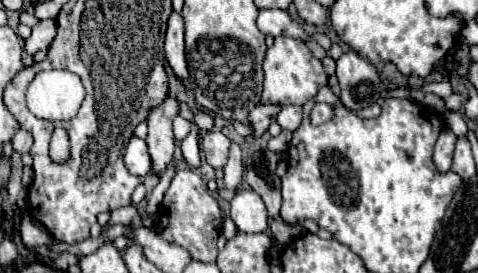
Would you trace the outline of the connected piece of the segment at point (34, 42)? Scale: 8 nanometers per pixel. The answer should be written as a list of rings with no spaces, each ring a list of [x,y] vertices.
[[[49,18],[49,20],[41,20],[37,26],[31,28],[31,36],[25,40],[25,51],[27,54],[35,54],[37,50],[47,50],[51,40],[55,38],[55,28],[57,28],[57,20]]]

